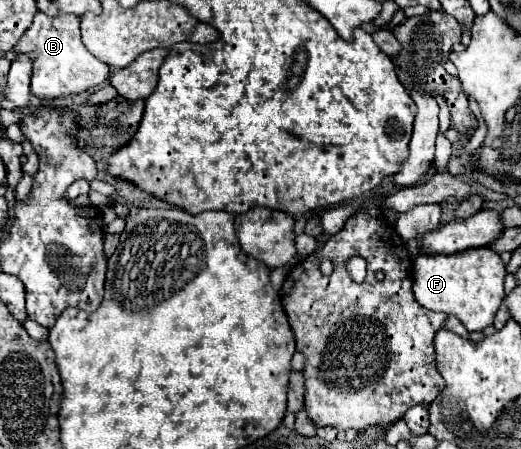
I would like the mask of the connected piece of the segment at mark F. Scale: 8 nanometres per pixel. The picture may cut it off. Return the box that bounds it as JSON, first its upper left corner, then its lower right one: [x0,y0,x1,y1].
[415,248,505,332]

